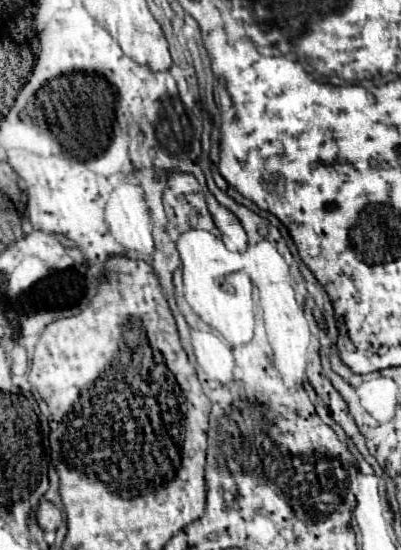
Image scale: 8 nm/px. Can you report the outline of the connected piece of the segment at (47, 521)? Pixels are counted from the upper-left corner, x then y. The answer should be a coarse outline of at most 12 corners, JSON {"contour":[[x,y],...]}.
{"contour":[[42,501],[36,519],[44,531],[56,531],[62,513],[50,501]]}

